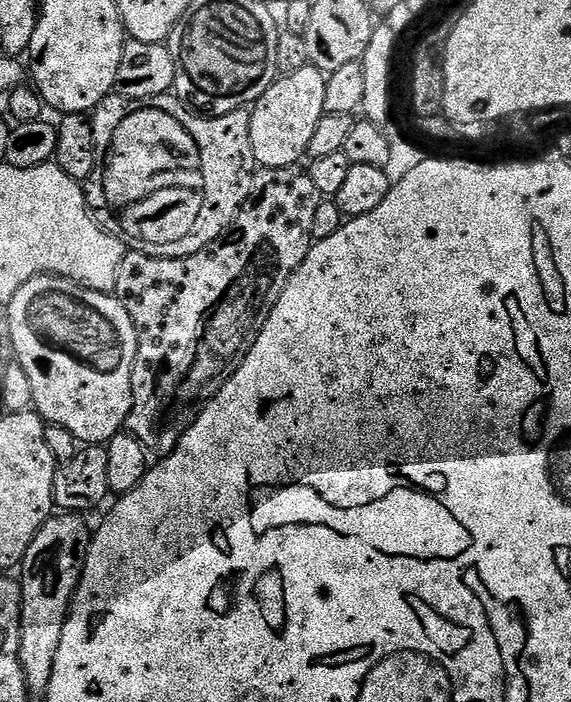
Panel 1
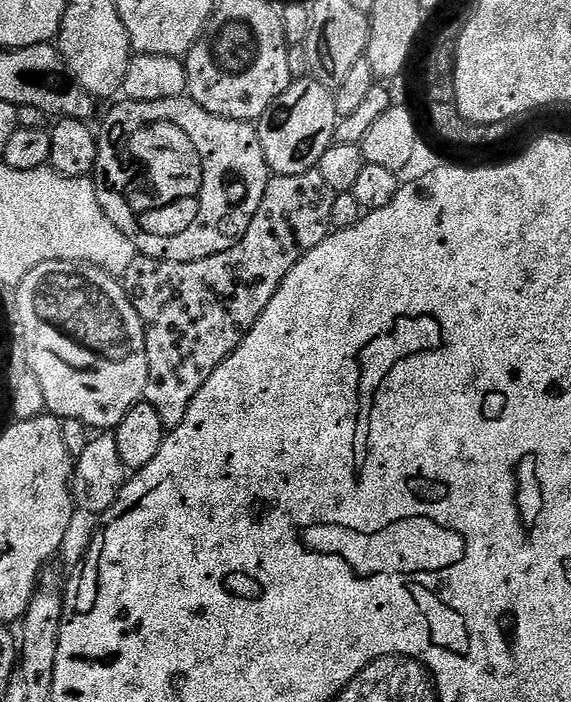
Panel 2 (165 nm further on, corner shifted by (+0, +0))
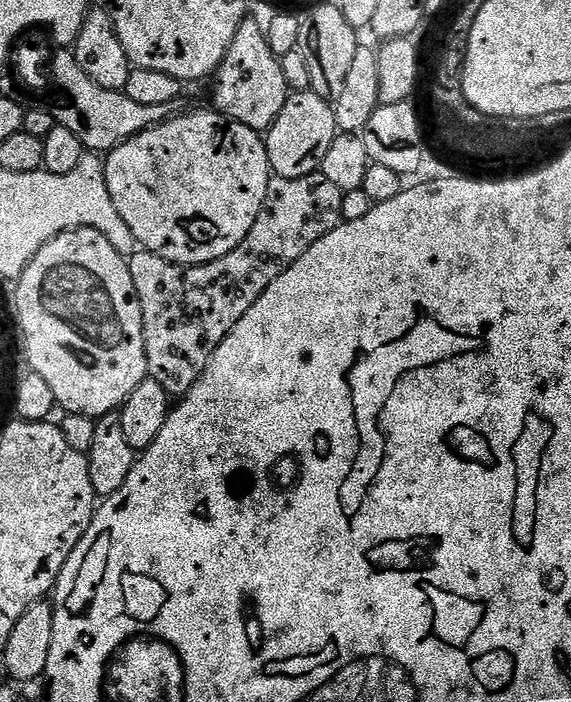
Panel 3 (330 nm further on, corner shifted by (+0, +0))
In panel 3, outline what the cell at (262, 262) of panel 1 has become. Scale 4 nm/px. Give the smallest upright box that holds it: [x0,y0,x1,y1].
[127,170,344,398]

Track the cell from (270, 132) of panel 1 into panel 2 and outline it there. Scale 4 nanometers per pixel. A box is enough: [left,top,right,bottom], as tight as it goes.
[258,79,338,176]

